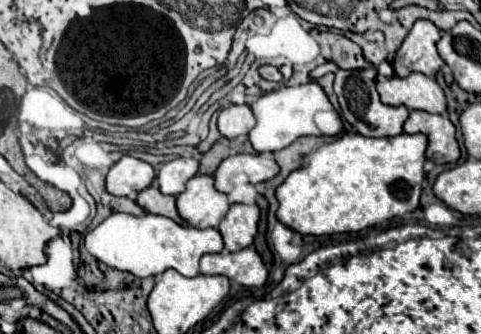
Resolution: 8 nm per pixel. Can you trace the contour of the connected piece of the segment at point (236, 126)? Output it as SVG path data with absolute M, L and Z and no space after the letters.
M231 104L219 112L217 126L219 126L219 132L231 140L231 138L249 134L251 128L255 126L255 116L247 104L243 106Z

